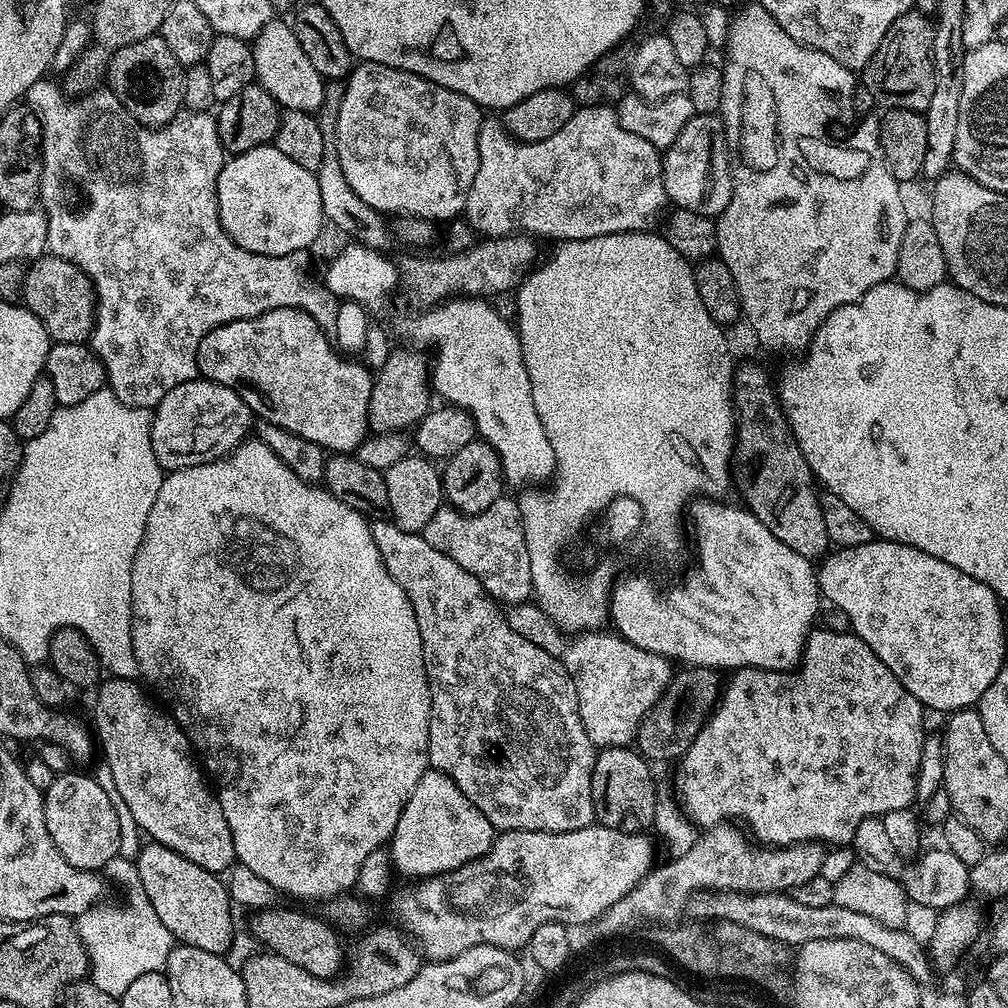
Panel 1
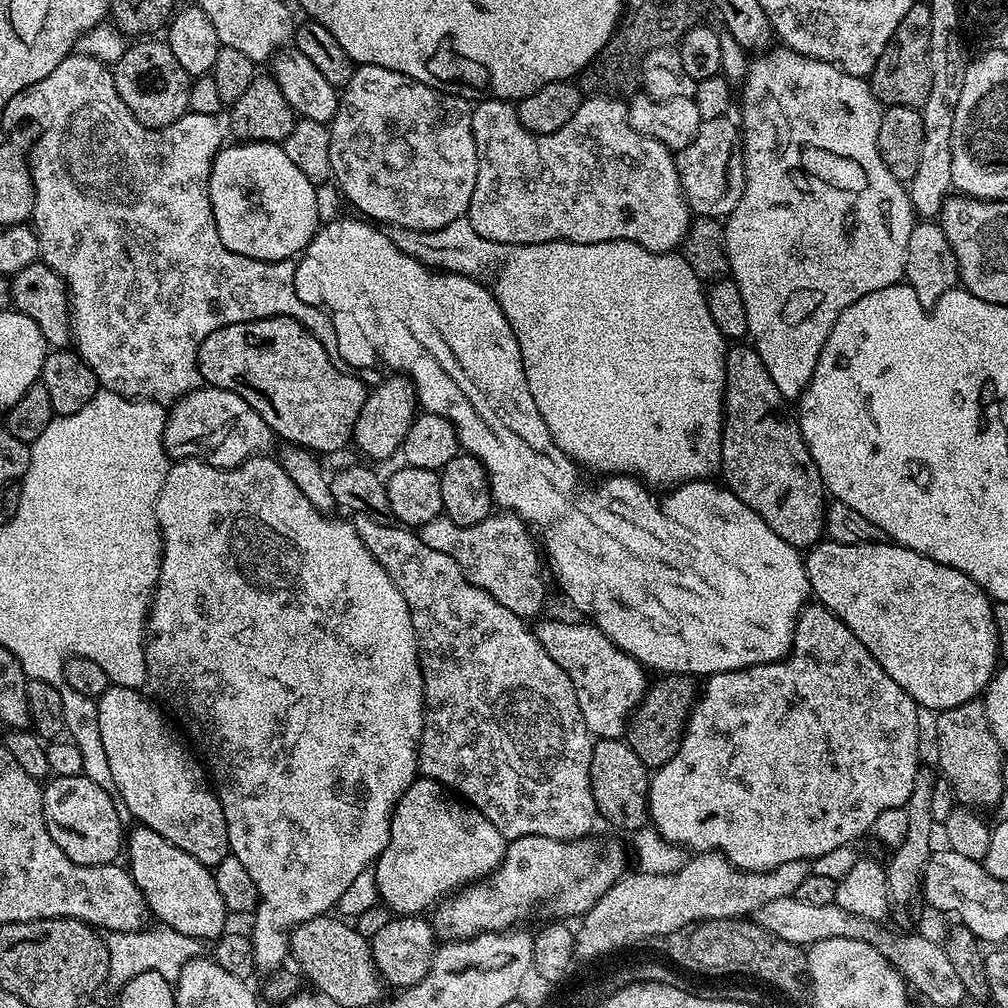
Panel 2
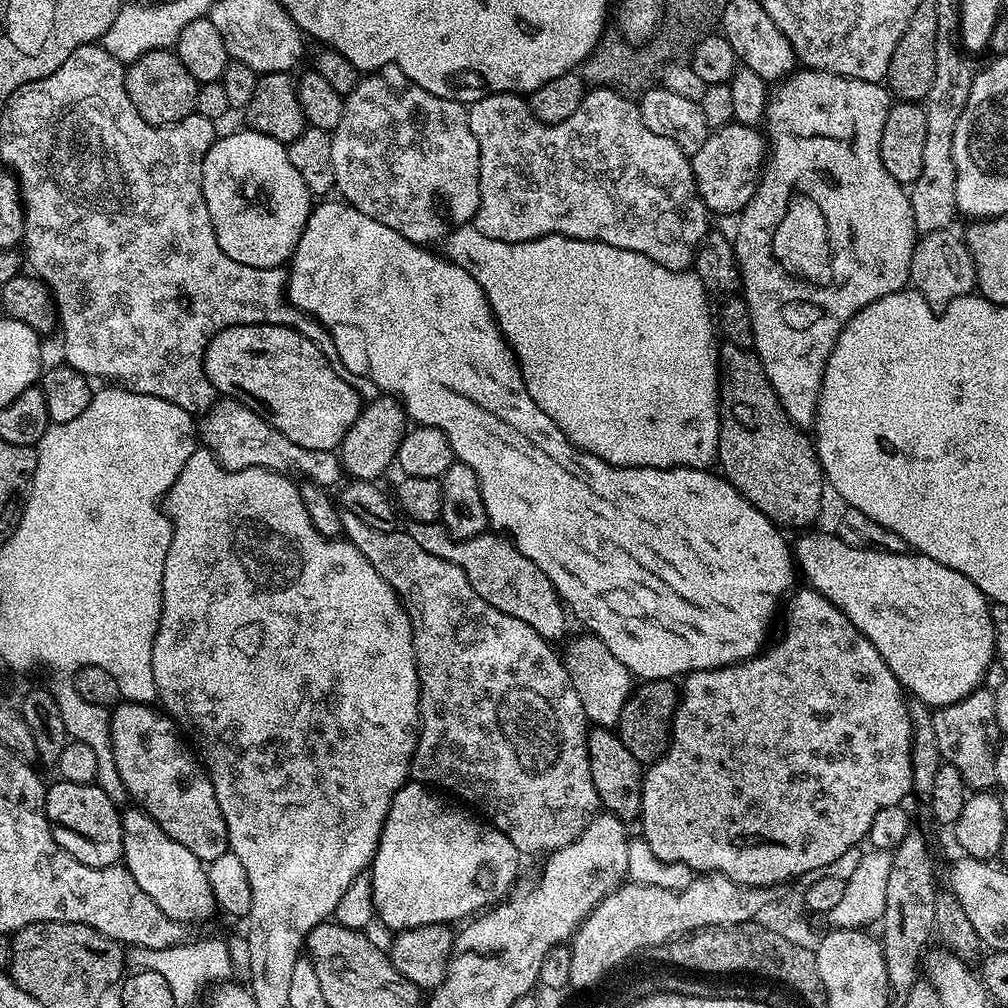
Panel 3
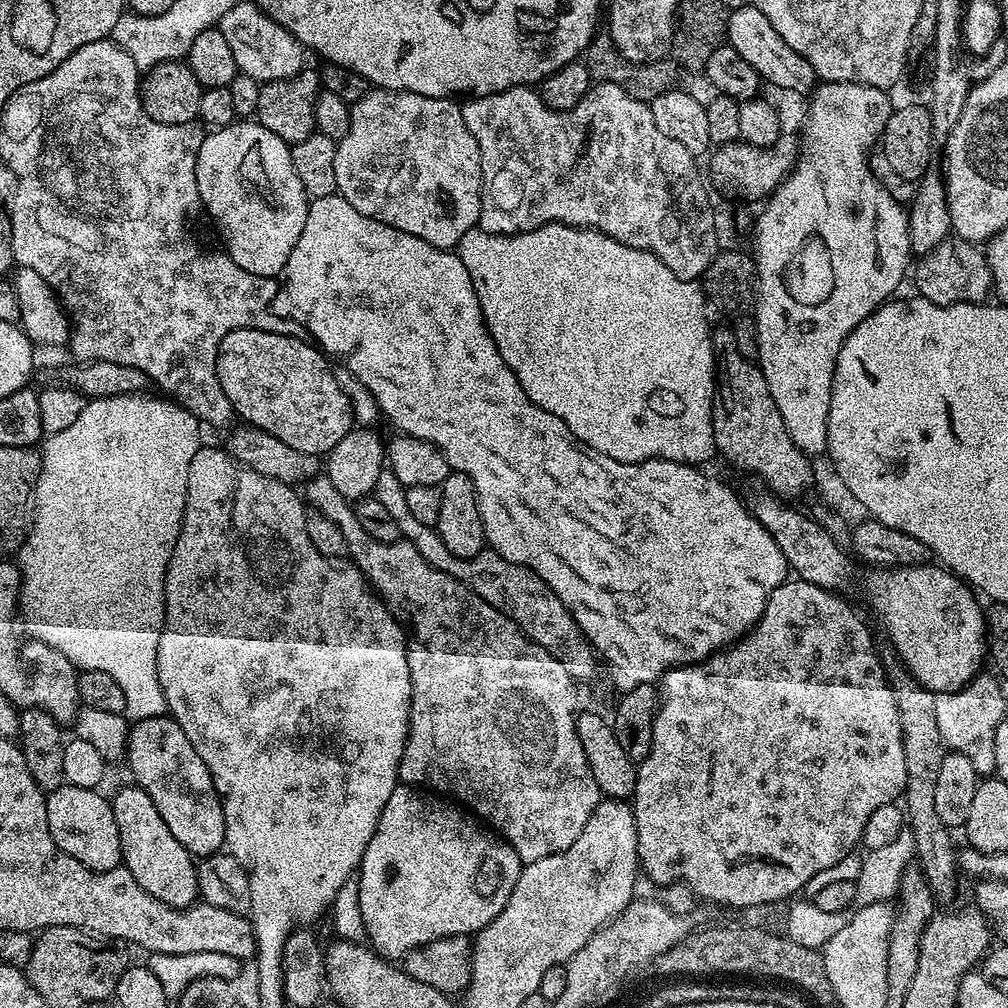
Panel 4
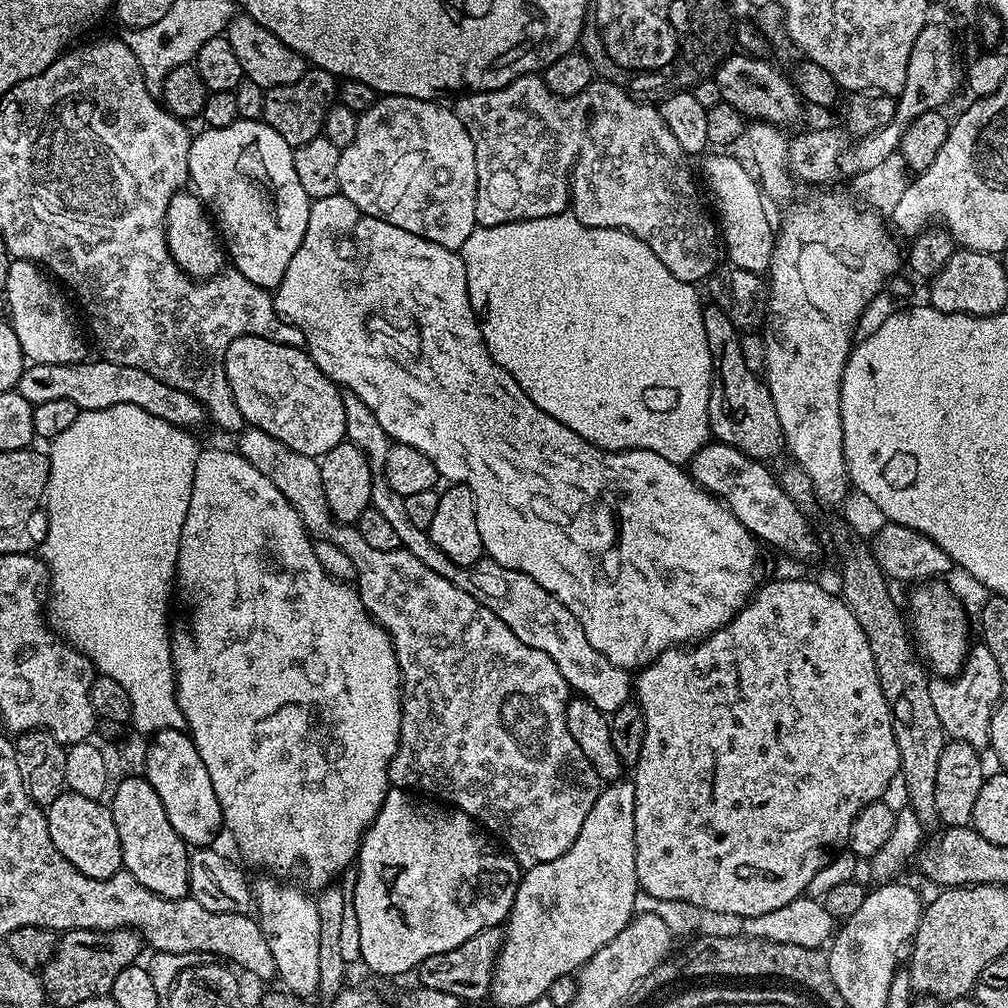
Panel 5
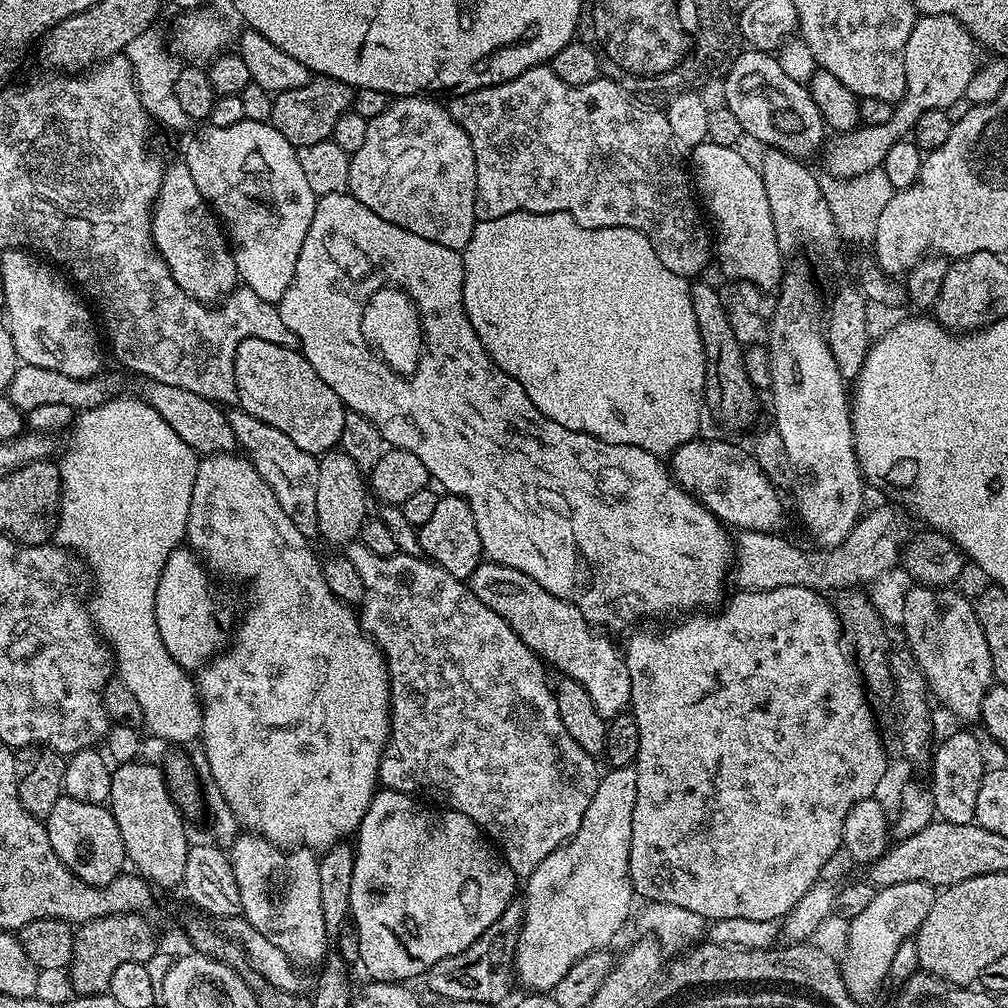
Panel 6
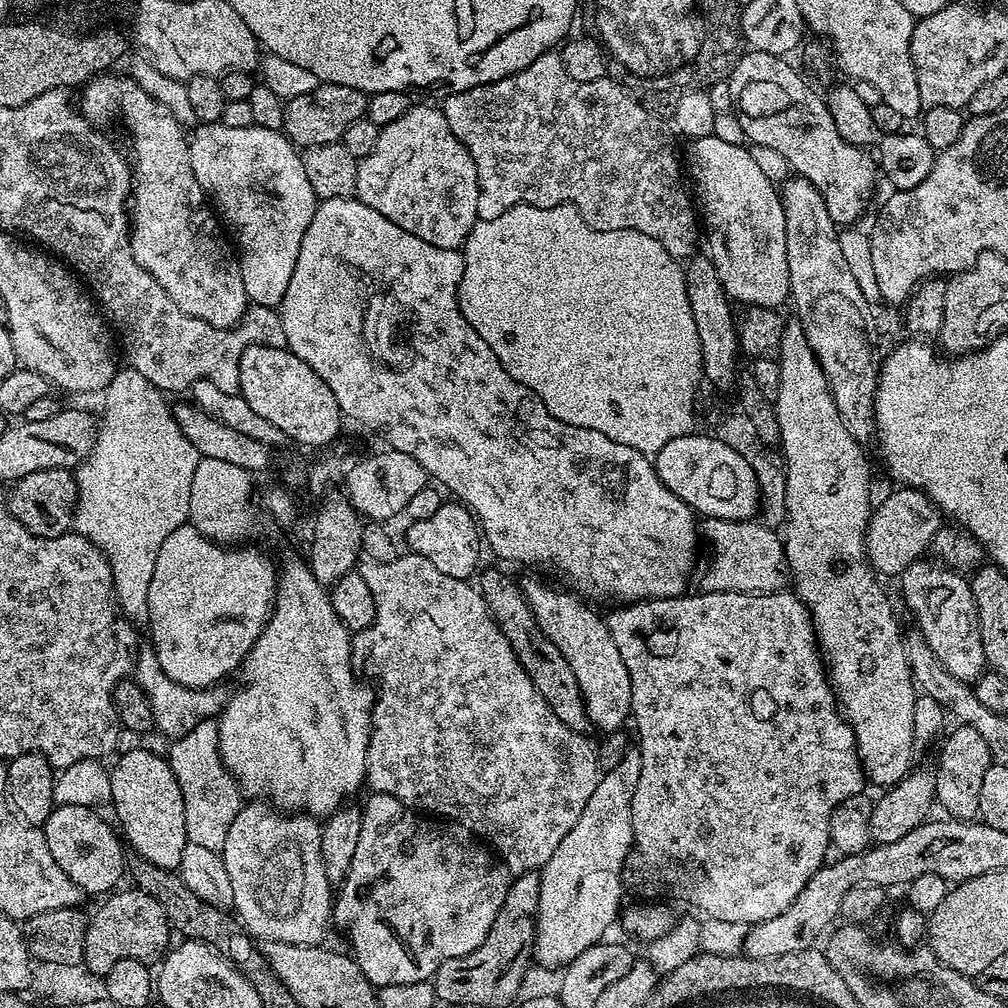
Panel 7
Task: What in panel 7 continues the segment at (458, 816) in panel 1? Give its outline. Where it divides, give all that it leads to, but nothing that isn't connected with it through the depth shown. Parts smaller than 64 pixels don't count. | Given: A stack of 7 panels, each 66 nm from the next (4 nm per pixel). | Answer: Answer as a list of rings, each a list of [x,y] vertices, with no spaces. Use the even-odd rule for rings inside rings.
[[[372,792],[369,797],[369,800],[362,804],[360,813],[362,834],[358,834],[358,846],[354,849],[354,862],[334,896],[332,920],[335,927],[337,924],[340,928],[348,928],[348,940],[352,943],[351,955],[354,957],[356,965],[362,970],[362,974],[366,974],[366,978],[374,986],[431,981],[438,966],[442,966],[442,962],[470,954],[470,950],[478,950],[478,946],[482,946],[482,942],[486,942],[486,934],[490,934],[490,926],[494,926],[494,918],[498,918],[498,910],[502,910],[502,902],[506,902],[506,894],[510,890],[514,877],[504,865],[503,860],[493,855],[464,825],[455,822],[431,824],[428,821],[431,819],[427,815],[417,815],[408,805],[403,804],[401,800],[390,794]]]

